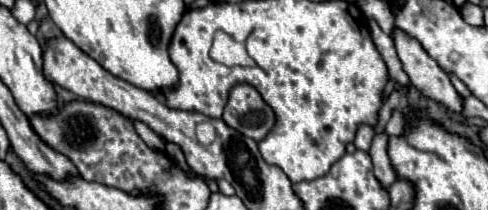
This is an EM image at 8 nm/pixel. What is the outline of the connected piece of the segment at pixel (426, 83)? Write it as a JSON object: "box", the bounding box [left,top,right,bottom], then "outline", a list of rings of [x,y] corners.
{"box":[391,28,461,112],"outline":[[[393,28],[391,38],[411,84],[417,86],[425,96],[445,104],[449,110],[461,112],[461,98],[457,90],[453,88],[445,70],[423,50],[423,46],[401,28]]]}

